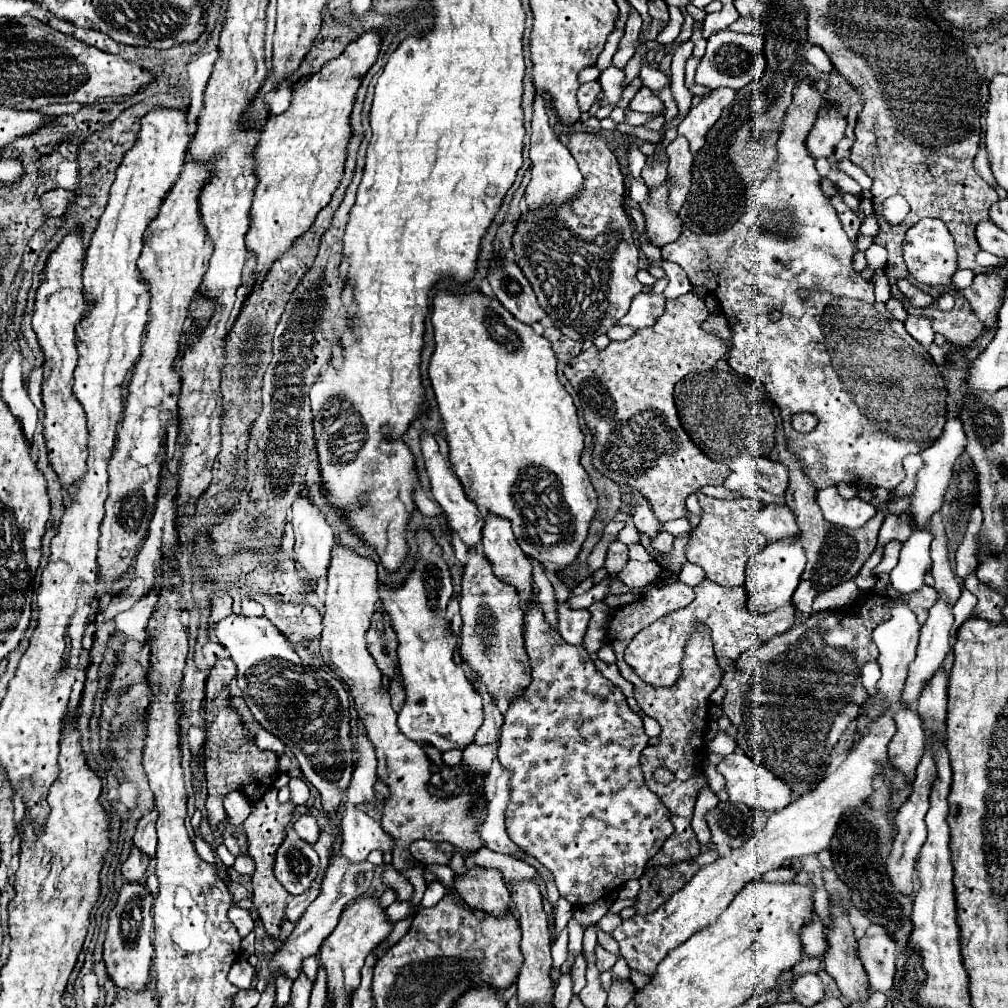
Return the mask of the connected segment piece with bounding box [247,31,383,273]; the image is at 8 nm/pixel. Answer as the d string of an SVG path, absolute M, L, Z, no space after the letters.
M367 31L363 33L357 41L349 43L347 49L337 57L327 61L321 71L311 75L295 93L291 107L277 115L269 117L261 129L259 143L255 147L255 167L257 167L257 177L259 185L255 189L253 205L251 205L251 227L247 233L247 249L257 253L257 273L263 269L269 269L275 259L279 259L297 239L297 235L303 235L317 213L331 201L335 189L339 187L339 181L345 171L345 161L347 161L347 145L351 139L351 125L349 125L349 115L353 111L355 95L361 85L361 77L371 69L379 55L383 33L381 31Z

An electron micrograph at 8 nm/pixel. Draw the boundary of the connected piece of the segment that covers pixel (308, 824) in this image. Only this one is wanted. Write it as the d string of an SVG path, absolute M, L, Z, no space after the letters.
M311 813L299 815L297 821L295 821L295 825L293 825L293 829L309 845L313 845L319 839L319 827L317 827L317 821L315 821L315 817Z

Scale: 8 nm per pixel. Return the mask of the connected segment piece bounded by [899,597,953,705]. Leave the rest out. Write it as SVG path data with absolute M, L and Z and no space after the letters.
M943 597L931 607L927 621L921 627L919 645L917 645L917 657L909 665L909 675L901 691L899 703L913 705L917 703L925 683L933 677L933 673L941 667L951 641L949 641L949 629L953 625L953 613L951 607Z

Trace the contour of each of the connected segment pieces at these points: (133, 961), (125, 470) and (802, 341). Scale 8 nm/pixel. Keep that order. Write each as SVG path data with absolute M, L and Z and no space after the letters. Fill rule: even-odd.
M125 883L117 907L109 913L109 929L105 939L105 951L103 961L107 967L109 979L119 989L129 991L141 991L145 989L149 981L151 961L153 961L153 945L151 945L151 933L153 933L153 913L151 913L153 897L141 883Z
M187 161L181 175L153 223L149 223L143 239L143 253L137 261L139 279L149 285L151 307L147 337L141 349L141 359L129 381L129 395L123 411L123 421L117 431L115 447L109 459L109 499L105 501L105 519L99 539L99 575L109 585L129 571L137 551L141 549L149 519L155 509L159 487L159 471L165 457L167 427L177 419L177 399L181 393L181 373L175 367L179 341L185 331L185 321L193 295L201 287L207 271L213 243L205 235L199 215L199 193L209 177L213 163Z
M803 73L799 77L799 83L793 91L793 101L787 109L787 115L785 115L785 121L783 121L783 129L781 129L781 135L779 135L779 141L777 141L777 157L775 157L775 163L769 167L765 179L751 187L749 189L749 201L747 201L747 207L745 207L745 213L737 219L737 223L733 227L729 227L727 231L723 233L693 233L689 229L685 229L681 233L681 237L669 245L665 245L661 249L661 255L665 261L671 261L671 263L677 263L679 267L683 267L683 271L687 273L691 285L699 285L699 287L705 287L709 293L713 293L721 305L721 311L725 313L727 321L729 321L729 329L733 333L731 337L731 349L729 349L729 367L737 373L743 373L743 375L749 375L757 381L761 381L769 393L769 397L777 403L777 407L781 409L781 417L783 417L783 429L785 429L785 437L787 437L787 447L791 451L791 455L801 463L801 469L803 469L803 475L813 483L813 487L817 491L825 489L825 487L831 487L831 485L839 485L839 483L849 483L849 485L855 485L855 487L867 487L867 489L877 489L877 487L883 487L887 491L893 491L901 479L905 479L905 469L901 465L903 457L907 457L909 453L919 453L923 451L925 447L929 447L929 443L933 443L933 439L937 439L937 435L941 433L941 427L945 425L943 417L945 417L945 399L947 399L947 391L945 391L945 381L939 373L939 367L933 363L931 355L917 343L913 341L913 337L905 331L903 323L897 321L885 307L885 303L879 303L875 299L875 293L873 293L873 285L867 283L861 275L857 275L853 271L853 253L857 251L855 249L855 243L849 241L849 237L845 235L843 227L841 227L841 221L837 217L837 211L833 211L833 205L829 203L829 197L825 197L825 193L821 191L821 175L817 173L815 169L815 159L809 157L809 151L805 147L805 139L815 123L815 117L817 117L817 111L819 107L823 105L823 95L815 89L815 83L817 83L817 77L813 75L807 75ZM757 227L781 227L779 233L773 231L773 229L763 229L763 231L757 231ZM799 289L809 289L809 299L801 299L799 297ZM771 311L779 311L781 313L781 319L779 321L771 321L769 319L769 313ZM801 411L809 411L809 413L815 413L819 417L819 425L811 431L811 433L797 433L793 427L791 427L791 415L795 413L801 413Z

